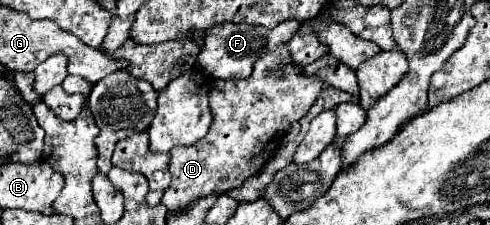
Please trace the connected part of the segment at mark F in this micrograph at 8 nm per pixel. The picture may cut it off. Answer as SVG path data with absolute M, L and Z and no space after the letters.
M281 21L277 27L261 27L249 23L221 23L207 31L205 41L201 43L201 53L197 57L197 65L201 71L215 79L247 79L251 69L259 57L273 53L275 49L283 49L289 45L295 31L299 31L299 21Z

